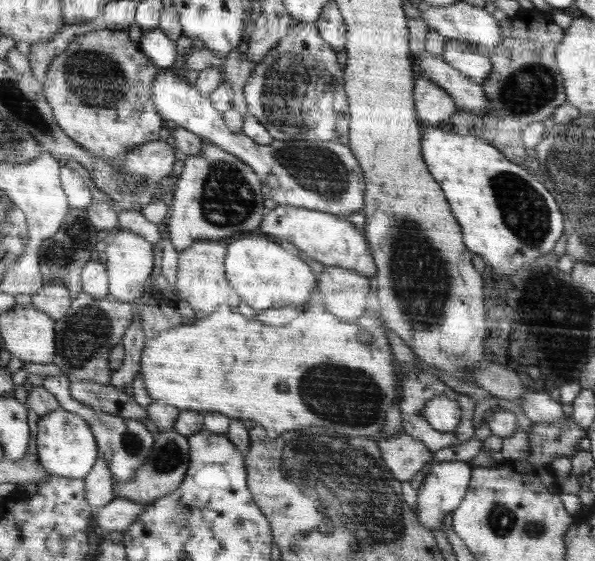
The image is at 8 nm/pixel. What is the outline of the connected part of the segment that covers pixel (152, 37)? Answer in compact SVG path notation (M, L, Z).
M159 27L155 29L142 29L139 41L141 48L153 63L162 69L173 69L175 59L177 59L176 40L169 38L169 35L161 31Z

